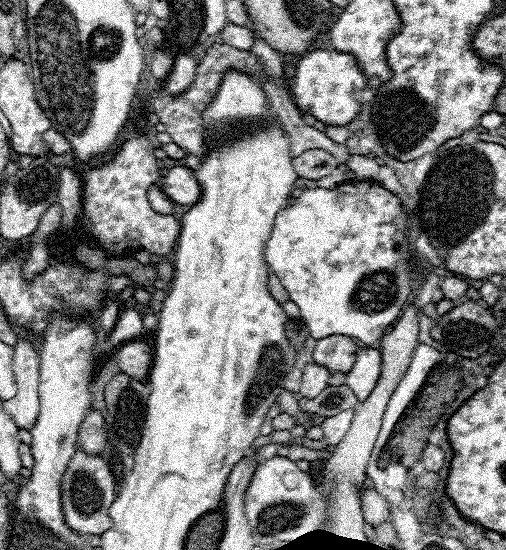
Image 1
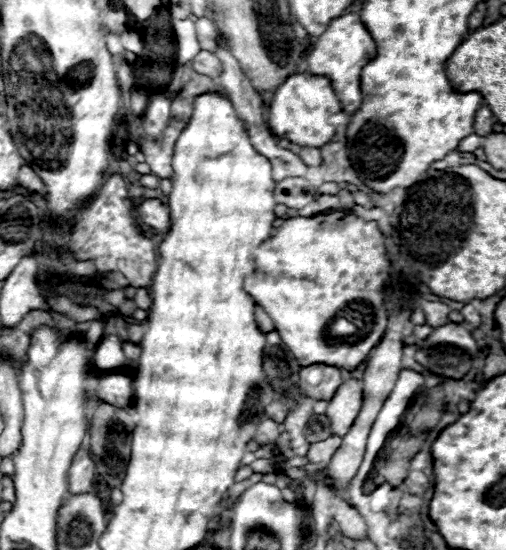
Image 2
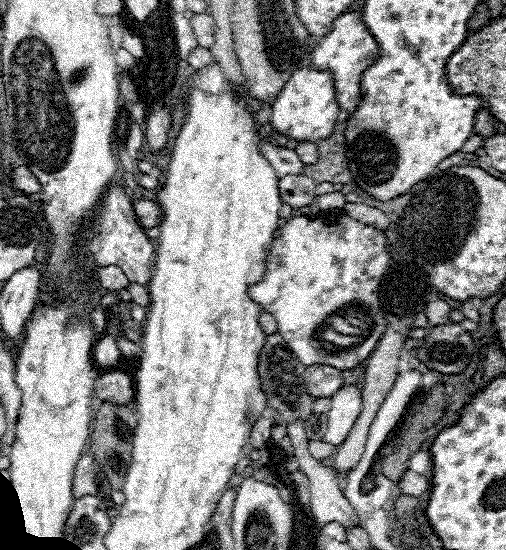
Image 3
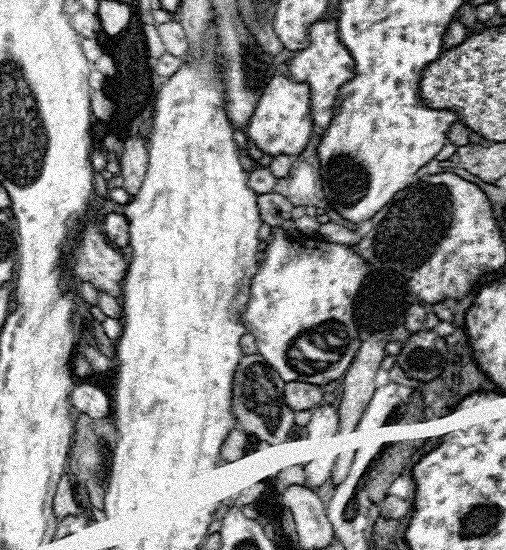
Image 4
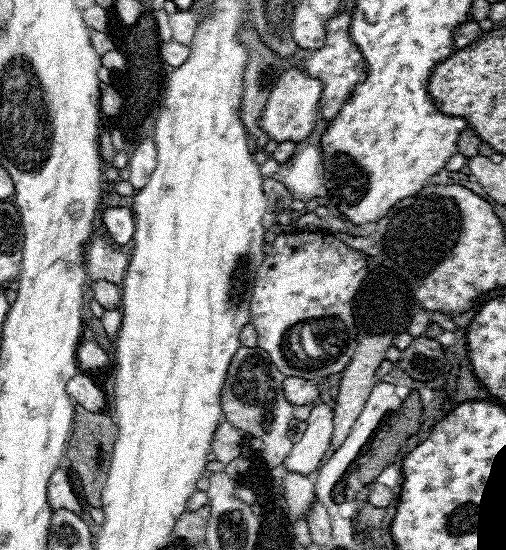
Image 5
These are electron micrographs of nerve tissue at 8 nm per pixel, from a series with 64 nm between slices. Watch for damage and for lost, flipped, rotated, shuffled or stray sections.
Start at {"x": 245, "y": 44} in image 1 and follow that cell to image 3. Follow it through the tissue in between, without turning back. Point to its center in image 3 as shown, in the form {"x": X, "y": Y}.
{"x": 200, "y": 59}

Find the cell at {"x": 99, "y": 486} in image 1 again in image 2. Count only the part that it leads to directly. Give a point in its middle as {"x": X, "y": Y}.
{"x": 80, "y": 522}

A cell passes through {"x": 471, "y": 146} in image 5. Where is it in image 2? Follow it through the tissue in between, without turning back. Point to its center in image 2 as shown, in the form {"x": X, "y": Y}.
{"x": 484, "y": 121}

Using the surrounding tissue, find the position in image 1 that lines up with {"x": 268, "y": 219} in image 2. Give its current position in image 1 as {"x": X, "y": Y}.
{"x": 290, "y": 191}

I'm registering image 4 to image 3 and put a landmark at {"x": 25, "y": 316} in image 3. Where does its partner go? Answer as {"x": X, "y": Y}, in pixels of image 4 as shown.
{"x": 0, "y": 328}

